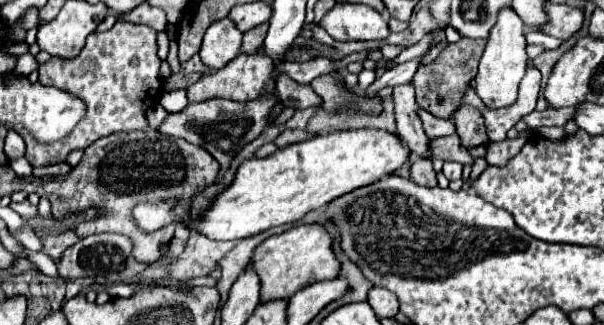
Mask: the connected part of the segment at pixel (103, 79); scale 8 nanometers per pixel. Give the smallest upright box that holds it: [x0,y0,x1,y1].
[20,19,162,167]

